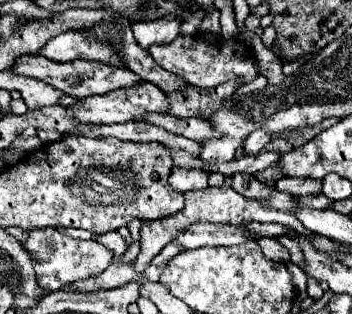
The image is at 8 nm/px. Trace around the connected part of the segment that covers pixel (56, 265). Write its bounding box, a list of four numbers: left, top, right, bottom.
[22,228,113,294]

